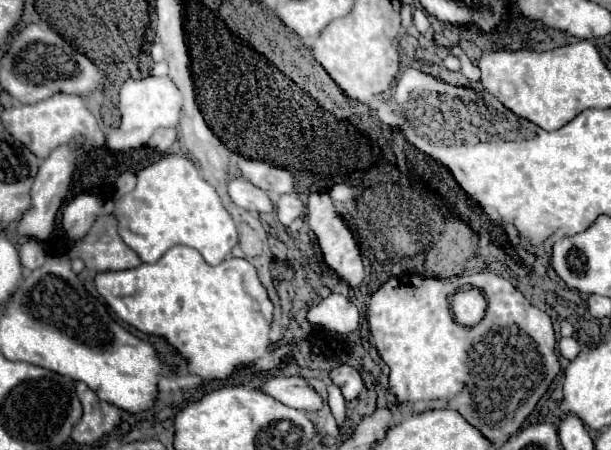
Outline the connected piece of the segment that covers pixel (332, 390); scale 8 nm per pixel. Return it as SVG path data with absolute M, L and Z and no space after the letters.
M327 381L327 391L329 391L327 403L331 407L331 413L337 419L337 425L343 427L343 423L345 423L345 399L341 395L341 389L337 385L333 385L333 381Z

